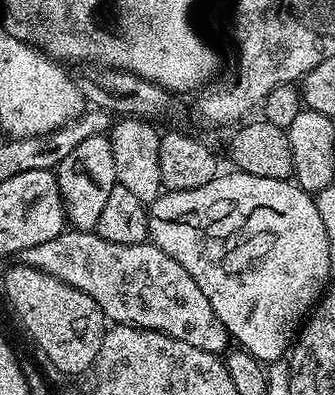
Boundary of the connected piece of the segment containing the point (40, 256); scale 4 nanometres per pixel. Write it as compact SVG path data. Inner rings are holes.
M65 229L58 237L54 237L54 241L42 241L42 245L30 245L30 249L22 249L18 259L26 266L50 277L58 277L58 281L66 281L66 285L89 295L104 314L105 320L113 324L157 331L178 341L186 341L186 345L194 345L194 349L203 351L224 353L230 344L226 325L218 321L218 313L214 313L206 293L198 289L198 281L194 281L194 277L190 277L190 273L186 273L186 269L182 269L174 257L151 241L138 245L118 245L114 241L106 241L95 231Z

